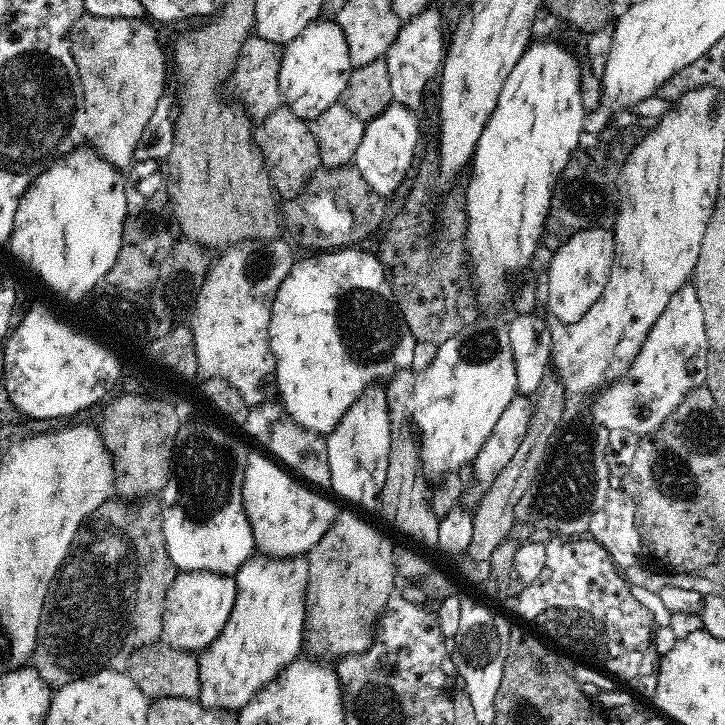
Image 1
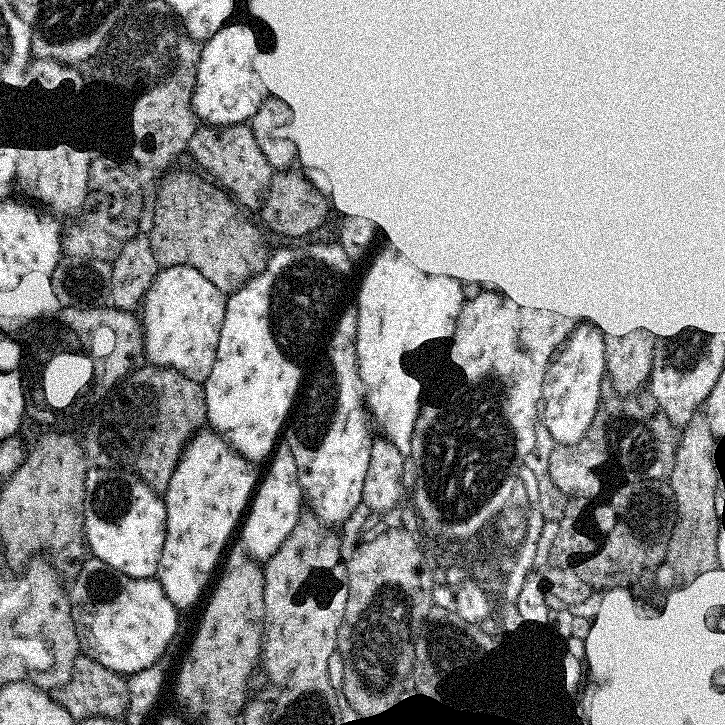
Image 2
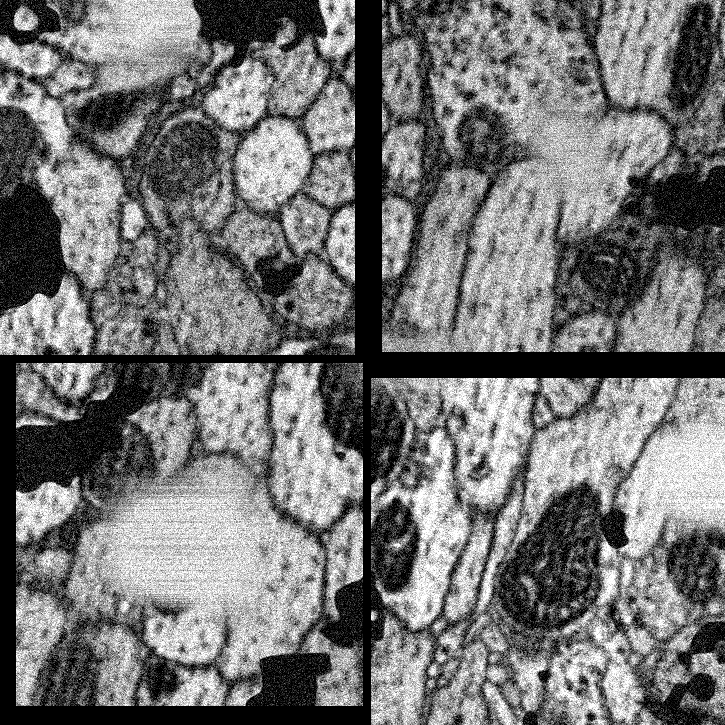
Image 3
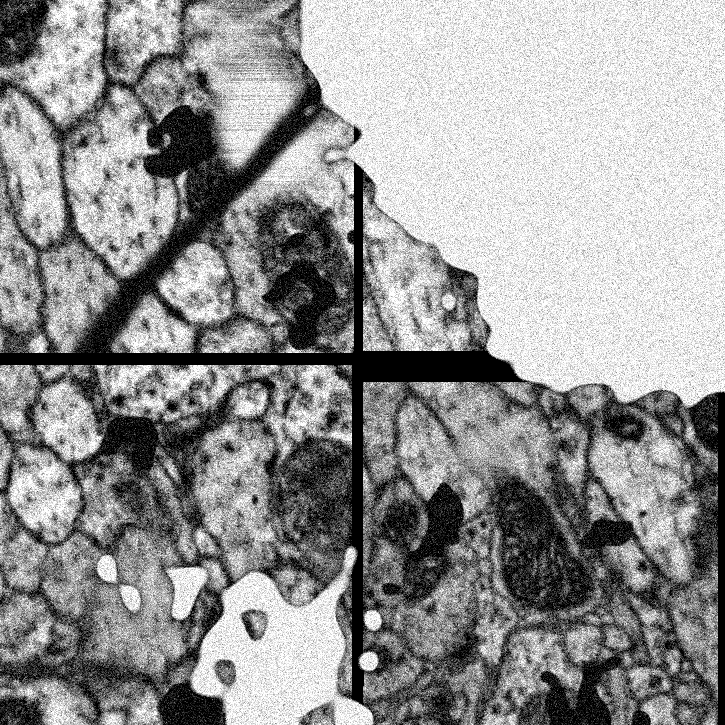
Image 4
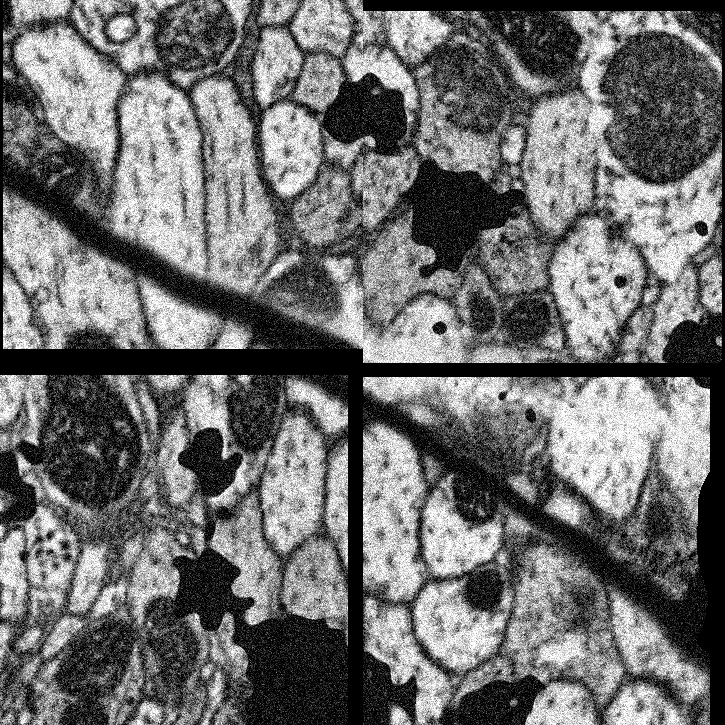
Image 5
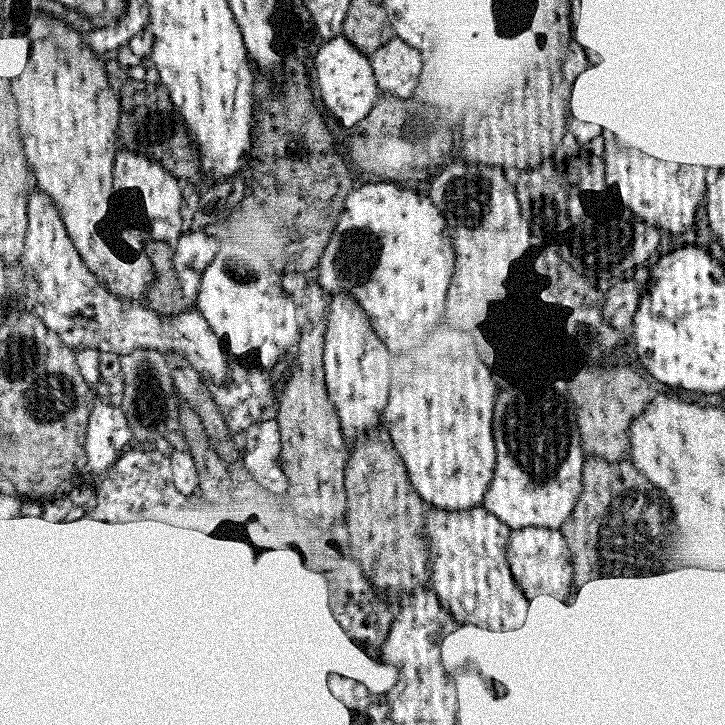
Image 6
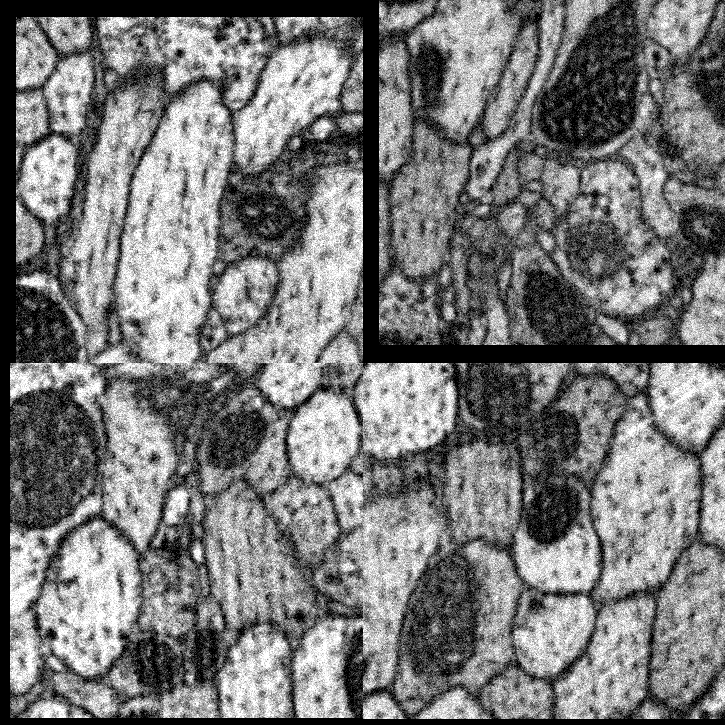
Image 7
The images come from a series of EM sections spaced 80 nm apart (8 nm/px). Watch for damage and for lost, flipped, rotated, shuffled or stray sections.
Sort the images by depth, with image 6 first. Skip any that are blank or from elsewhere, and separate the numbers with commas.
6, 1, 4, 7, 3, 5, 2

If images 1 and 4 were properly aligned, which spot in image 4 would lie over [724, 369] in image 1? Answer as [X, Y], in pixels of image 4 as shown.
[375, 460]

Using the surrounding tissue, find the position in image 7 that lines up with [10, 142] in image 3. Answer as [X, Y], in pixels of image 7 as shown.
[60, 424]

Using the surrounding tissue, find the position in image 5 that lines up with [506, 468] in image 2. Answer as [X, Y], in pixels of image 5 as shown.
[52, 469]

